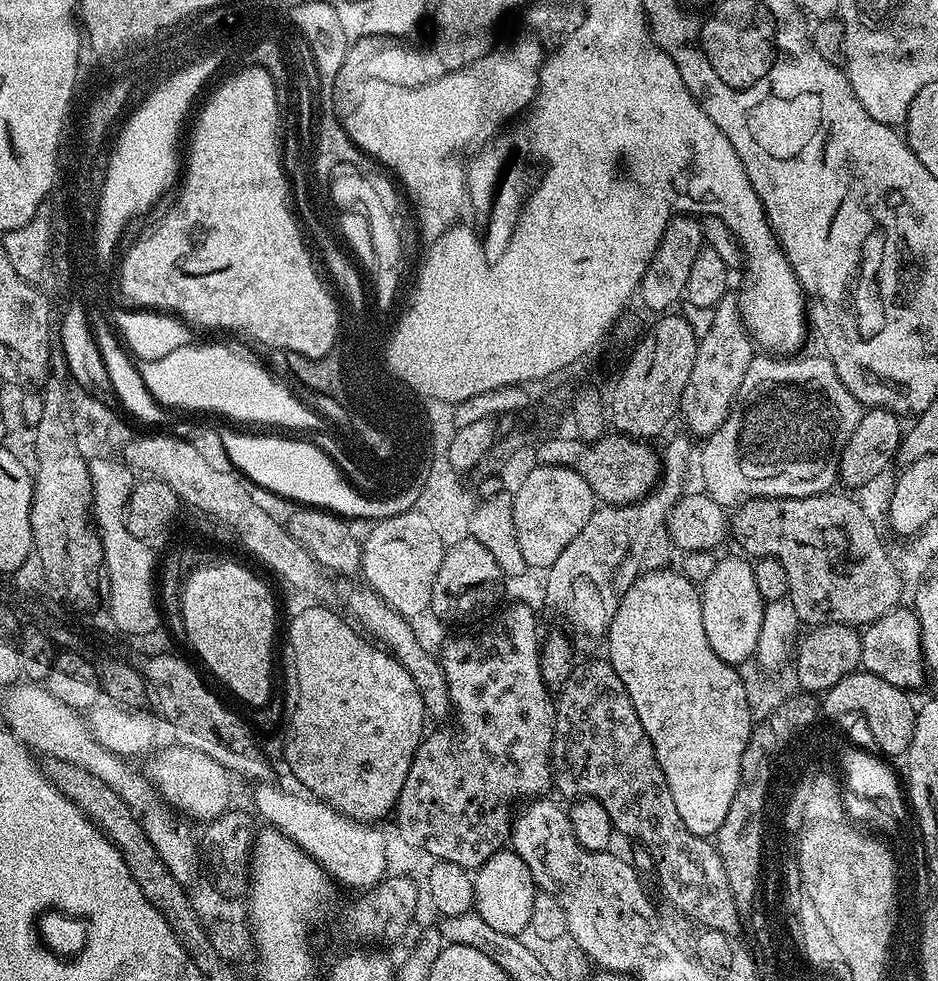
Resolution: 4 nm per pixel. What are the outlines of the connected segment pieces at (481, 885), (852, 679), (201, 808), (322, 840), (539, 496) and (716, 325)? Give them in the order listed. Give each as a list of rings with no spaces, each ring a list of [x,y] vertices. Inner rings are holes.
[[[505,850],[486,858],[484,865],[475,869],[472,881],[474,910],[489,926],[511,936],[520,936],[529,931],[530,909],[534,907],[538,889],[530,874],[530,866],[526,866],[516,852]]]
[[[857,670],[823,693],[822,704],[824,700],[825,706],[836,712],[861,712],[873,742],[881,748],[879,751],[885,757],[893,758],[892,756],[903,757],[914,738],[917,705],[912,704],[908,696],[911,695],[905,689],[886,682],[886,678]]]
[[[173,743],[171,747],[164,749],[160,756],[153,755],[147,761],[148,768],[146,767],[148,779],[169,808],[183,814],[192,822],[207,822],[229,811],[228,799],[232,796],[232,788],[228,785],[230,773],[199,750],[188,749],[177,743]]]
[[[276,782],[257,783],[254,789],[256,789],[256,808],[268,819],[265,821],[271,827],[278,829],[283,836],[295,842],[307,856],[314,858],[314,862],[318,862],[339,887],[341,884],[344,888],[367,890],[385,879],[388,872],[386,846],[389,837],[384,834],[380,826],[372,822],[352,820],[330,805],[323,804],[315,796],[300,790],[287,792],[286,789],[279,788]]]
[[[541,464],[532,469],[520,480],[520,485],[514,488],[514,534],[518,534],[518,546],[522,550],[522,558],[526,558],[529,569],[541,568],[547,570],[554,562],[558,562],[558,554],[582,534],[582,526],[590,522],[593,512],[598,507],[596,496],[590,490],[590,482],[582,478],[580,472],[561,464]]]
[[[723,296],[712,309],[710,328],[699,337],[694,370],[690,370],[690,382],[686,382],[686,390],[680,399],[679,415],[682,420],[684,416],[684,424],[693,437],[712,436],[722,422],[726,422],[742,386],[742,378],[746,378],[746,370],[750,370],[750,362],[754,359],[754,341],[748,335],[745,317],[740,317],[740,304],[734,296]]]

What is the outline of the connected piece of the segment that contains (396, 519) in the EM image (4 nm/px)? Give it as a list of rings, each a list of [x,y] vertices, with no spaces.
[[[421,511],[403,512],[397,516],[388,516],[384,520],[375,521],[371,525],[368,537],[363,537],[360,553],[360,572],[367,587],[373,588],[384,601],[398,614],[409,618],[427,613],[432,606],[434,578],[438,578],[438,566],[442,566],[442,558],[446,545],[435,529],[436,520],[431,520]]]

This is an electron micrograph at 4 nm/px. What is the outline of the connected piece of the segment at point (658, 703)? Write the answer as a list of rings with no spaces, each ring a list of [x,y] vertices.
[[[656,568],[653,572],[648,571],[641,571],[630,586],[630,590],[626,590],[618,606],[618,614],[614,614],[614,622],[610,622],[606,637],[606,645],[608,644],[606,659],[614,666],[618,678],[622,678],[622,686],[626,686],[626,694],[630,694],[630,702],[634,702],[634,710],[638,710],[638,722],[642,722],[642,730],[646,730],[654,746],[654,754],[662,766],[662,774],[666,774],[666,782],[670,786],[670,794],[674,794],[674,806],[678,806],[678,814],[682,814],[682,822],[686,822],[686,826],[694,834],[712,838],[722,826],[722,818],[726,818],[726,810],[730,810],[730,802],[734,802],[734,790],[738,790],[742,756],[754,723],[754,708],[748,705],[748,692],[744,689],[744,680],[736,673],[739,671],[733,665],[722,662],[722,658],[718,658],[718,654],[710,650],[710,641],[706,639],[706,629],[702,626],[702,606],[697,585],[691,584],[679,570],[671,572],[668,568]]]

